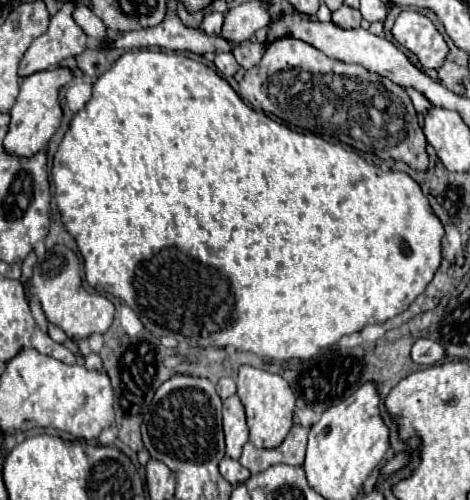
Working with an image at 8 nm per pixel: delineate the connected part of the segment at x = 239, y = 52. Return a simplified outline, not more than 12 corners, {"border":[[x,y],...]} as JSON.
{"border":[[255,39],[239,43],[231,53],[243,69],[251,69],[265,53]]}

